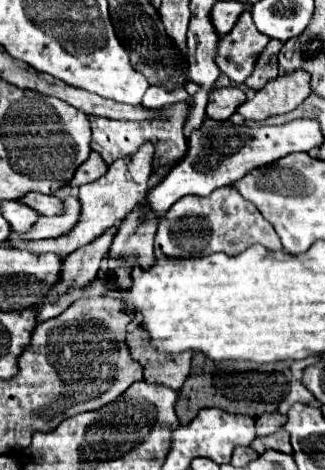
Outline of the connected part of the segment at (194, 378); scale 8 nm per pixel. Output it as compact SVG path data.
M194 353L190 375L180 389L176 413L182 423L190 421L190 411L194 415L204 407L220 407L228 413L260 417L262 413L278 411L278 405L286 399L290 391L290 379L290 361L266 365L258 365L254 361L210 361L210 357L202 357L202 353Z

